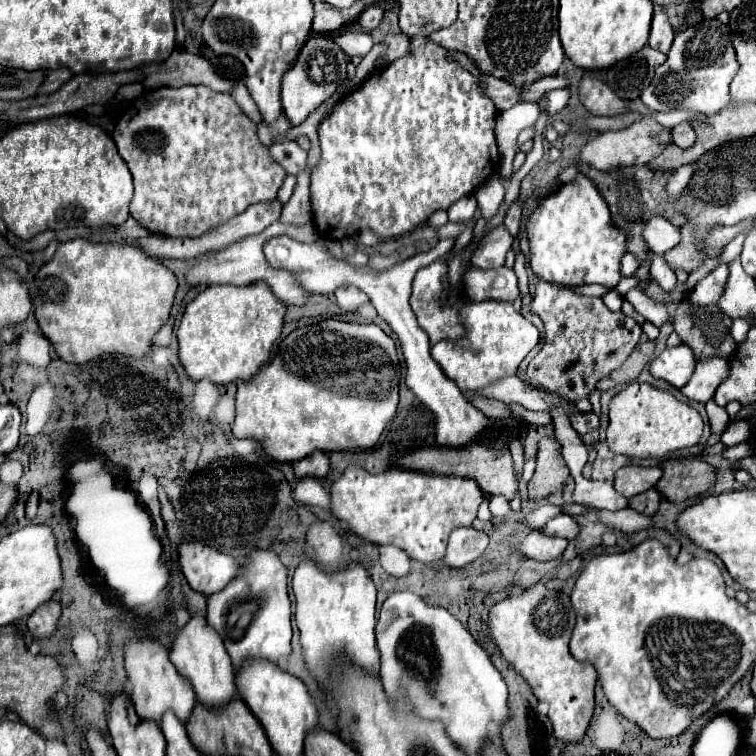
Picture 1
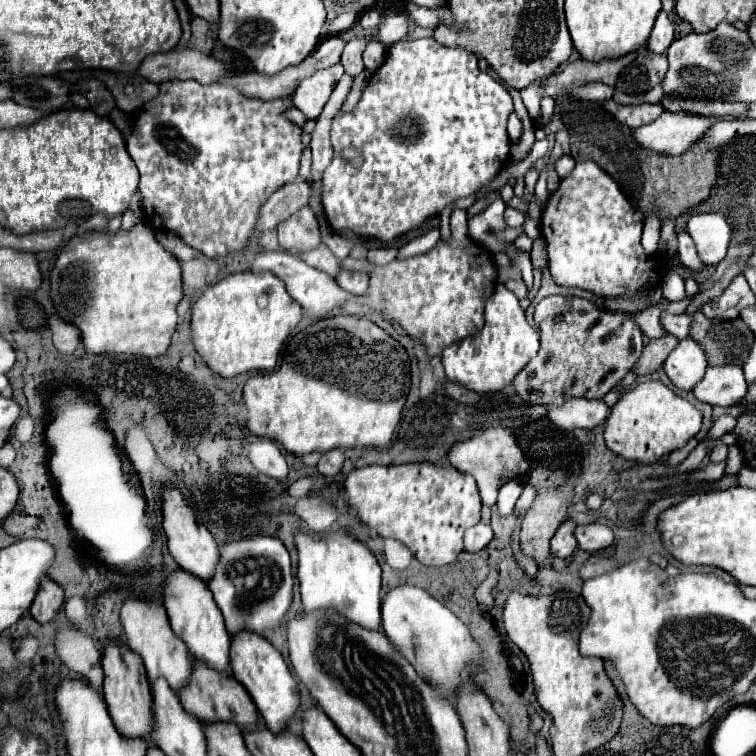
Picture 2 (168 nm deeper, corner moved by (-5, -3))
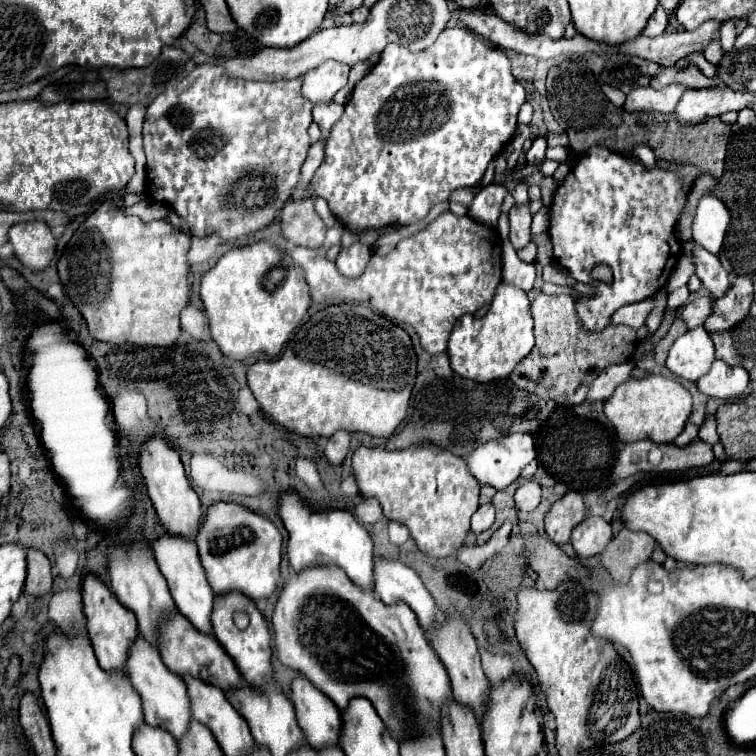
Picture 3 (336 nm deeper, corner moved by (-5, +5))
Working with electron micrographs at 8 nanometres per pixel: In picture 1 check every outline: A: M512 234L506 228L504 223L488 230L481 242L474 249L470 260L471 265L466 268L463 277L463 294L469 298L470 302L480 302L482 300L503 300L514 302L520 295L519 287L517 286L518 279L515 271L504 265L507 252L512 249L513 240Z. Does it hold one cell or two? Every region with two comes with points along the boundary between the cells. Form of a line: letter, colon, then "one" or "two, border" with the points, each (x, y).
A: two, border (471, 265), (484, 268), (502, 266)

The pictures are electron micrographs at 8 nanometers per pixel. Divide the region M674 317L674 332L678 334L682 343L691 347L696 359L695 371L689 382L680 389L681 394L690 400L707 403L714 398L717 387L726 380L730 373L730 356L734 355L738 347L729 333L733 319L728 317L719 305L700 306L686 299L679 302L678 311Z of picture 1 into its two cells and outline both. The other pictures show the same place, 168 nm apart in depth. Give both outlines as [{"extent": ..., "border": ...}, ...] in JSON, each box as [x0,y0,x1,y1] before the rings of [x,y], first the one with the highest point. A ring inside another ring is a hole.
[{"extent":[674,299,738,359],"border":[[[683,299],[683,301],[679,302],[678,311],[674,317],[674,332],[678,334],[682,343],[691,347],[695,359],[730,357],[734,355],[738,344],[736,344],[733,337],[731,337],[731,333],[729,333],[733,319],[728,317],[727,314],[719,308],[719,305],[700,306]]]},{"extent":[680,357,730,403],"border":[[[730,357],[696,359],[696,367],[689,382],[680,391],[683,396],[699,403],[714,398],[717,387],[730,373]]]}]

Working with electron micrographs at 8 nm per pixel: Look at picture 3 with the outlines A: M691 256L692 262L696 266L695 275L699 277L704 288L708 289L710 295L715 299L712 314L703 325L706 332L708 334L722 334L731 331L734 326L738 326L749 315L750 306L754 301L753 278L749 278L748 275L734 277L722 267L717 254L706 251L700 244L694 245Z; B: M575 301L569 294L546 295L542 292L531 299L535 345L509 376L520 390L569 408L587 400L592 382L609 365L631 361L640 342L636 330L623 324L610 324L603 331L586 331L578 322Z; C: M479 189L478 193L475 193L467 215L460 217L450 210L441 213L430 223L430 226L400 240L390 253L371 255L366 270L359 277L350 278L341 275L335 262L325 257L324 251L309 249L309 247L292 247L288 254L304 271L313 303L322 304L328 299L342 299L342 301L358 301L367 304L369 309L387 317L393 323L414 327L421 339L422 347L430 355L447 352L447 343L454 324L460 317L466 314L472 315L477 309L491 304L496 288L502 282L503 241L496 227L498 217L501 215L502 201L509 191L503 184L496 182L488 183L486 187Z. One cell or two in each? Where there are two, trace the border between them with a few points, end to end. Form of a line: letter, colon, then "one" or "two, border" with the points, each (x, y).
A: two, border (734, 277), (732, 285), (726, 294), (715, 300)
B: one
C: two, border (467, 215), (481, 222), (495, 228)

